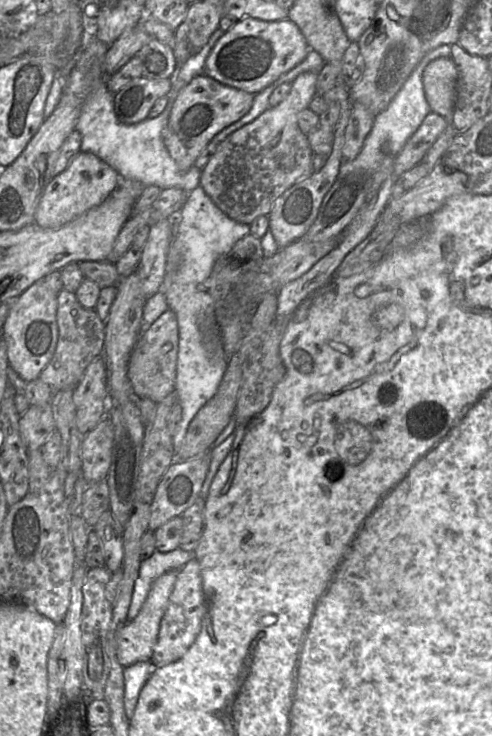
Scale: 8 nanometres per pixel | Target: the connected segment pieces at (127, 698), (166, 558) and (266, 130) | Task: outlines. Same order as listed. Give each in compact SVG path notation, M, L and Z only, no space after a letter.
M141 661L124 667L124 709L128 719L132 718L141 689L152 674L150 661Z
M180 548L167 553L156 551L149 559L141 562L128 611L128 621L132 621L139 614L155 580L168 571L181 570L190 561L192 554Z
M301 73L291 83L287 97L275 107L269 107L252 122L233 132L221 141L215 154L202 170L200 185L217 205L232 220L250 225L257 217L268 215L275 200L297 182L310 176L313 171L313 151L307 134L298 125L298 115L309 108L309 104L317 94L318 73Z

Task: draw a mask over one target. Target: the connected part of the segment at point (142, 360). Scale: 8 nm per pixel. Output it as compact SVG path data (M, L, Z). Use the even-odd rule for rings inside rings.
M167 310L153 324L146 326L135 346L128 367L135 399L149 398L156 404L175 391L179 351L176 314Z

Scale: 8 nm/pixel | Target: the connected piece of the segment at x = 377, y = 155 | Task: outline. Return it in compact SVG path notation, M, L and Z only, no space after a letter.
M441 45L431 50L422 58L388 107L375 116L371 131L366 137L357 157L352 161L342 162L338 173L339 178L343 178L356 171L366 171L371 174L373 182L376 182L377 187L387 181L390 181L390 186L394 186L397 183L399 177L394 173L395 157L403 149L408 139L416 132L425 117L432 111L424 93L424 70L433 60L451 57L451 54L451 45Z

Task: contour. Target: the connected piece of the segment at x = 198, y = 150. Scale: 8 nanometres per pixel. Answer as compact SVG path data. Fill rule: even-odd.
M205 74L196 76L179 91L163 130L163 141L181 171L186 171L195 164L216 134L250 111L254 95L224 85Z

